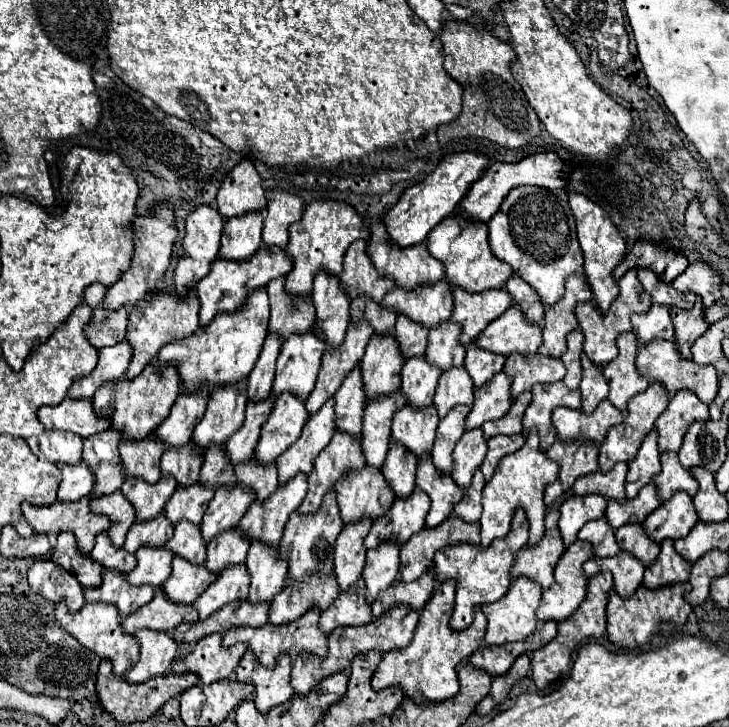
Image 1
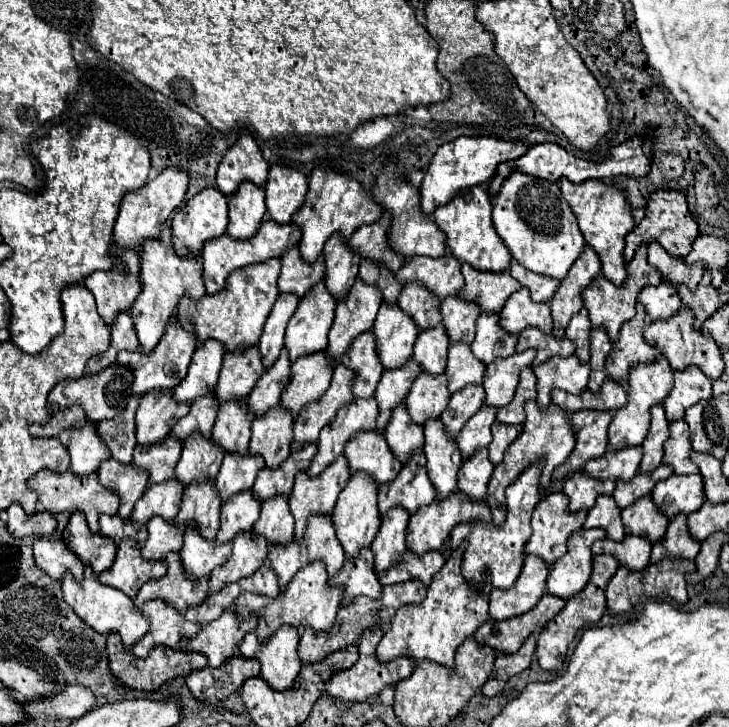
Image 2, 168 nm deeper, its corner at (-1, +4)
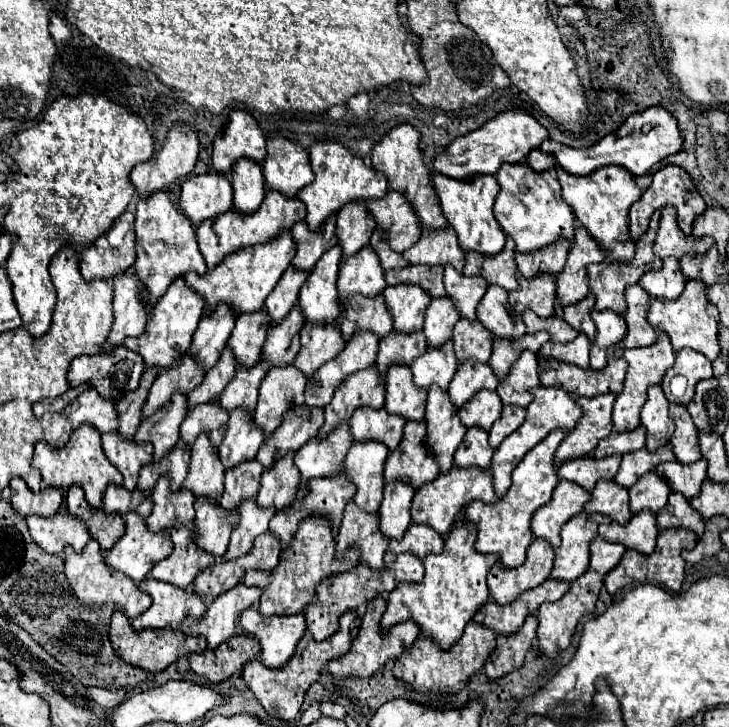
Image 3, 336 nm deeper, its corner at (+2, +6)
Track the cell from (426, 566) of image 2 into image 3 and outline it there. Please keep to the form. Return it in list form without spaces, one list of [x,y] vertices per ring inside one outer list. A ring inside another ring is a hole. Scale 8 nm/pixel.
[[[413,523],[407,529],[407,535],[403,535],[403,539],[389,541],[389,549],[385,553],[385,565],[391,567],[397,559],[397,553],[413,553],[419,559],[423,559],[427,553],[439,553],[443,551],[443,537],[435,535],[435,531],[431,531],[431,527],[419,527],[417,523]]]

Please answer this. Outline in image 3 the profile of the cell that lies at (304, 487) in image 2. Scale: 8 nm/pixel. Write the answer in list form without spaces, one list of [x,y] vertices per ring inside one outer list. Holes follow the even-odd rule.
[[[343,423],[343,427],[335,427],[327,439],[315,437],[311,443],[307,443],[307,447],[301,447],[295,453],[295,465],[301,471],[301,483],[307,483],[311,477],[337,475],[351,443],[351,429],[347,423]]]

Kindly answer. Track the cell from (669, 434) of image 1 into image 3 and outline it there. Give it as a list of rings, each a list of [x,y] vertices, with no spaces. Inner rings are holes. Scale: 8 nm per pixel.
[[[683,349],[675,353],[675,365],[665,373],[661,387],[669,403],[687,405],[695,395],[695,385],[711,375],[713,369],[707,357],[703,357],[699,351]]]

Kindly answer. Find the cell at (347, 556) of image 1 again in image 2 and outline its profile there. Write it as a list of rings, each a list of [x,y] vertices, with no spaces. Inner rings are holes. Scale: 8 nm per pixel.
[[[356,473],[356,475],[350,477],[346,489],[338,497],[338,503],[336,503],[334,513],[332,513],[332,521],[334,521],[334,529],[336,529],[338,541],[344,547],[346,561],[354,561],[354,557],[358,557],[358,553],[364,547],[370,547],[370,543],[374,541],[374,537],[378,533],[380,519],[378,519],[376,493],[378,493],[378,485],[374,485],[374,481],[368,475]]]

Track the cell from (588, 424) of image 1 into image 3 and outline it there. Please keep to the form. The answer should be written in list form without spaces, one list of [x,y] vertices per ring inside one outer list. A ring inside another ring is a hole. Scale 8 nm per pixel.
[[[539,357],[539,379],[543,387],[561,385],[565,391],[581,397],[619,393],[623,389],[625,371],[627,361],[623,357],[609,357],[607,365],[601,371],[581,369],[573,363]]]

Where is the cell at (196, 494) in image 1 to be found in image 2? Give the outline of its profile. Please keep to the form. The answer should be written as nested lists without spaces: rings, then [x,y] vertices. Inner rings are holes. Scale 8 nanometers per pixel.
[[[194,433],[190,439],[184,441],[182,457],[176,465],[176,479],[186,489],[190,483],[204,483],[214,481],[218,475],[218,469],[222,465],[224,451],[214,445],[214,441],[208,441]]]

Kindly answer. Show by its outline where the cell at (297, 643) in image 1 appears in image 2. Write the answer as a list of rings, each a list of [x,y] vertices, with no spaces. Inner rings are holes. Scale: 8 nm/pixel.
[[[316,561],[316,563],[306,565],[304,569],[300,569],[292,577],[292,581],[288,583],[286,591],[280,593],[276,599],[268,599],[268,597],[254,595],[254,593],[244,593],[244,595],[238,597],[238,601],[234,605],[234,611],[236,611],[240,621],[248,621],[252,615],[258,617],[256,637],[262,639],[262,641],[272,637],[282,625],[292,625],[298,631],[302,631],[308,625],[316,633],[326,633],[326,631],[332,629],[332,621],[336,617],[340,597],[342,597],[340,589],[328,587],[328,575],[326,575],[324,563]]]

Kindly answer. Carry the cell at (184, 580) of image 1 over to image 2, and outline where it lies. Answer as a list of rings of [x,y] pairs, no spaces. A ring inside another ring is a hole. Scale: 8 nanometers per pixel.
[[[186,529],[184,547],[180,549],[182,571],[188,579],[200,579],[212,573],[214,567],[224,565],[232,553],[232,545],[214,545],[204,541],[194,529]]]

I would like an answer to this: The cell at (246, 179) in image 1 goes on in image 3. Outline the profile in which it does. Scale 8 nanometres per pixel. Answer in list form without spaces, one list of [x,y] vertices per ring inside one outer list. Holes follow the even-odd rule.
[[[237,109],[231,111],[229,123],[213,141],[213,169],[227,173],[241,157],[261,163],[265,157],[265,135],[247,111]]]

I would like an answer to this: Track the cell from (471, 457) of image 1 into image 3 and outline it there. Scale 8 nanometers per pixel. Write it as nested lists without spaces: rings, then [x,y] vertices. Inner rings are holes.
[[[479,391],[463,405],[463,411],[459,411],[459,417],[465,427],[477,425],[489,431],[495,419],[499,419],[501,409],[503,409],[503,403],[497,391]]]

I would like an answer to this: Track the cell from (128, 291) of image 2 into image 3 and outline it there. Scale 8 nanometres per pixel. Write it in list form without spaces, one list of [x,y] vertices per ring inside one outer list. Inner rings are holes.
[[[129,231],[121,247],[111,247],[105,235],[81,251],[81,275],[85,281],[111,279],[125,273],[135,263],[135,233]]]

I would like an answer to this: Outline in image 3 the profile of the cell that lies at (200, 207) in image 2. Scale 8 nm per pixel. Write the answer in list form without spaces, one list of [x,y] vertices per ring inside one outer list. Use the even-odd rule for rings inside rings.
[[[217,171],[193,175],[181,185],[179,209],[191,219],[193,225],[229,211],[231,203],[231,181],[227,175],[217,175]]]

